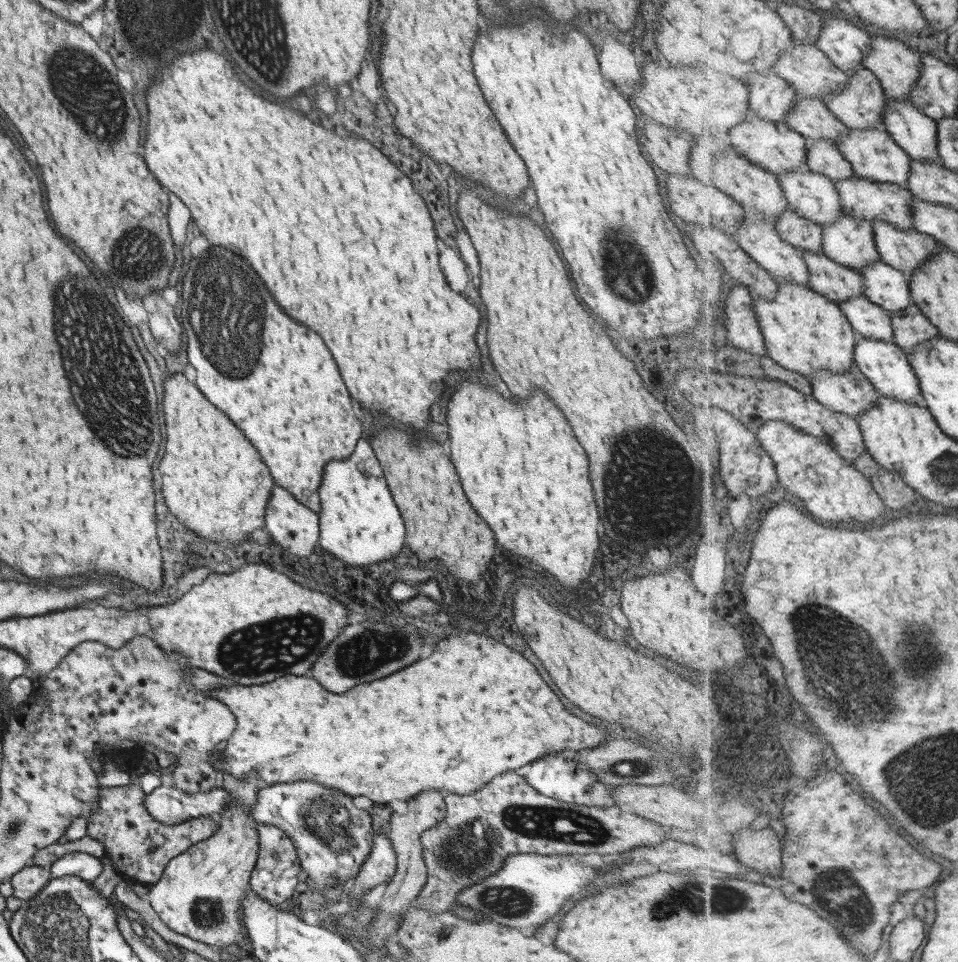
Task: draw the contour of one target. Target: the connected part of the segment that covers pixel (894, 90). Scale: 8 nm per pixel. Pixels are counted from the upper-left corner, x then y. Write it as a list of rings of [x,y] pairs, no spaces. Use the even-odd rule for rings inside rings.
[[[874,37],[871,52],[863,64],[879,75],[889,99],[912,102],[915,86],[923,73],[922,51],[914,51],[912,47],[894,37]]]

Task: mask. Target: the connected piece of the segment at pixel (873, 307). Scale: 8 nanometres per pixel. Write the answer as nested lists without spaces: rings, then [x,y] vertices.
[[[863,295],[839,304],[859,336],[895,341],[895,324],[891,312]]]

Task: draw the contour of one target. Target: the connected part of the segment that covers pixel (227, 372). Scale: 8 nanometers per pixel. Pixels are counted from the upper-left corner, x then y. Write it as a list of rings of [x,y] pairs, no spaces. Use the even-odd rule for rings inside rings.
[[[211,246],[206,252],[206,256],[202,258],[192,258],[188,272],[184,276],[184,292],[182,292],[182,300],[184,304],[178,304],[180,308],[180,320],[182,320],[182,328],[186,332],[188,344],[186,347],[187,361],[194,366],[196,370],[196,386],[198,390],[214,405],[219,408],[236,426],[244,432],[244,437],[248,438],[256,448],[265,465],[271,472],[273,481],[278,486],[283,486],[298,502],[302,502],[312,512],[320,514],[321,502],[319,499],[319,488],[323,479],[324,467],[331,460],[344,460],[354,452],[360,436],[362,436],[362,426],[358,422],[358,418],[354,416],[354,406],[350,400],[350,394],[340,378],[338,366],[332,358],[332,354],[328,352],[328,348],[324,346],[324,342],[320,340],[320,336],[312,330],[308,330],[302,324],[296,324],[292,318],[288,318],[274,302],[274,298],[270,296],[270,292],[266,290],[266,286],[262,284],[262,280],[258,278],[258,274],[236,254],[226,252],[221,246]]]

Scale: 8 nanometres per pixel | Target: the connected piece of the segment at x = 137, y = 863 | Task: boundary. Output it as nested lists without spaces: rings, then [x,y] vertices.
[[[132,782],[118,788],[102,787],[94,816],[85,820],[87,835],[105,847],[107,861],[113,862],[127,881],[134,876],[136,881],[151,886],[160,880],[169,860],[188,851],[190,846],[213,836],[218,830],[219,822],[217,816],[200,816],[170,826],[146,814],[144,801],[146,792]]]

